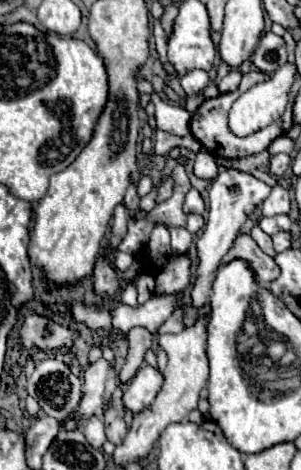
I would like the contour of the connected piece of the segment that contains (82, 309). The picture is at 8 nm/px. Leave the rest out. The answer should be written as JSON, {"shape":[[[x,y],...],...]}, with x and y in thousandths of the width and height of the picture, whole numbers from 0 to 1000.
{"shape":[[[252,640],[246,653],[239,653],[239,670],[246,670],[246,679],[252,679],[259,687],[286,691],[286,696],[292,696],[299,704],[312,704],[312,709],[365,709],[365,704],[372,704],[372,691],[365,691],[372,670],[365,670],[365,662],[352,662],[352,657],[319,662],[319,657],[279,649],[272,640]]]}

